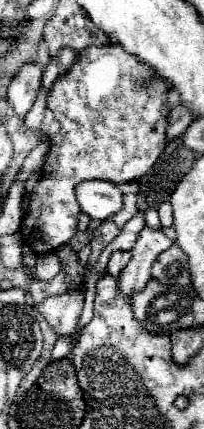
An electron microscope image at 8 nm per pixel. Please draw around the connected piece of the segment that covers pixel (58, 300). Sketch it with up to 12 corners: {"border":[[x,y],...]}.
{"border":[[85,284],[49,296],[39,312],[59,336],[77,330]]}

